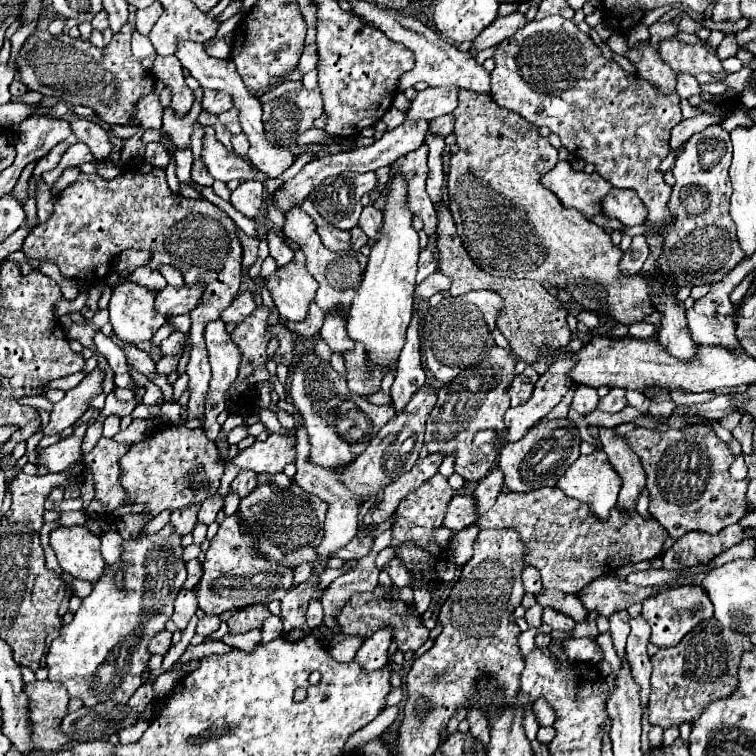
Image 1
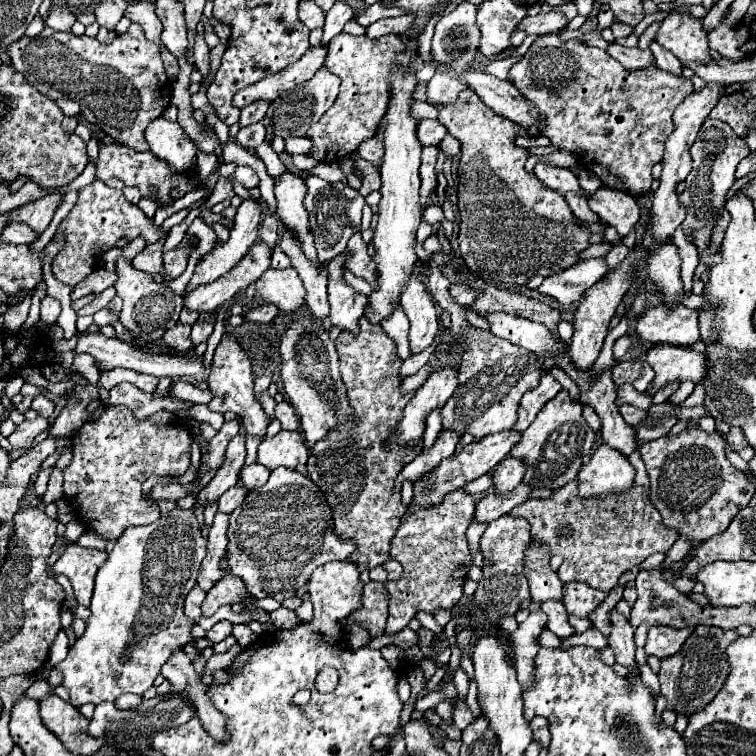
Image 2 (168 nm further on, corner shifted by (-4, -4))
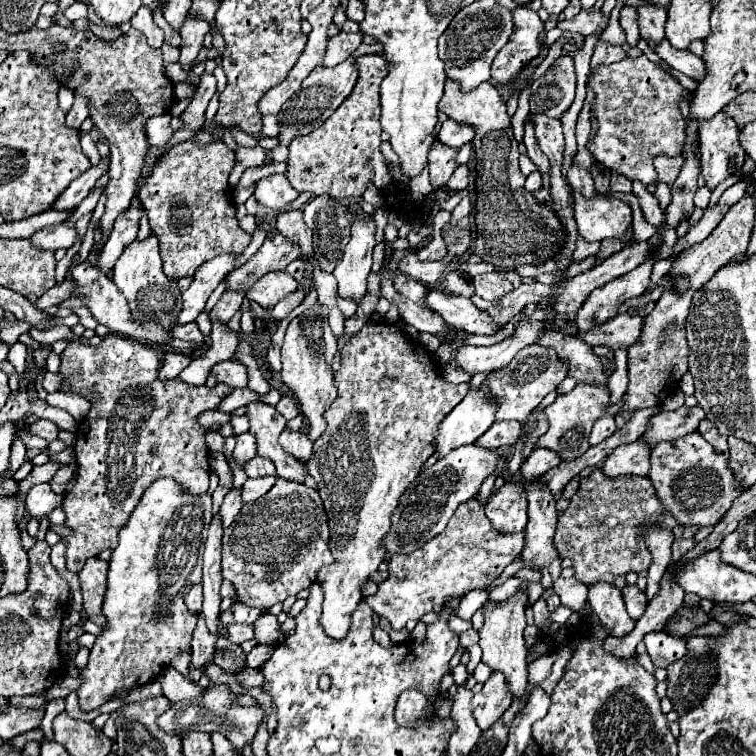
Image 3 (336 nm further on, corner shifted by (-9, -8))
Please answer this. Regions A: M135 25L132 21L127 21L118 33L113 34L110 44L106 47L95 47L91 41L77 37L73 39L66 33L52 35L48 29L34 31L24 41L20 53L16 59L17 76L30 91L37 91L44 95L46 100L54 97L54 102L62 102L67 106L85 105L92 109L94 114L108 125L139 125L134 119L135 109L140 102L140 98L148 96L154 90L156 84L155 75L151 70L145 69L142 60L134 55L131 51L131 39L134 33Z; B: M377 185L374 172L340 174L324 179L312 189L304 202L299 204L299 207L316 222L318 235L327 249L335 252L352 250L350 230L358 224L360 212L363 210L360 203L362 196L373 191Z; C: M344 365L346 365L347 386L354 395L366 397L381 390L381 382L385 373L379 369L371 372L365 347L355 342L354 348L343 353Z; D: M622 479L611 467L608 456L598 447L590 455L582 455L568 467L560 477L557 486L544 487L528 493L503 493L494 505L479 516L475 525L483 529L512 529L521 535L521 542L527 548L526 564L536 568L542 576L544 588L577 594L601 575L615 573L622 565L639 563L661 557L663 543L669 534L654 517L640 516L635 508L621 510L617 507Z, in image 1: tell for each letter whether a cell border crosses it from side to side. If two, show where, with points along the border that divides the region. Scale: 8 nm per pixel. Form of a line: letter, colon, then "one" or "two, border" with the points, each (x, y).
A: one
B: two, border (306, 198), (311, 201), (312, 206), (335, 228), (349, 230)
C: one
D: two, border (556, 486), (569, 496), (585, 502), (602, 519), (606, 519), (608, 512), (616, 506)

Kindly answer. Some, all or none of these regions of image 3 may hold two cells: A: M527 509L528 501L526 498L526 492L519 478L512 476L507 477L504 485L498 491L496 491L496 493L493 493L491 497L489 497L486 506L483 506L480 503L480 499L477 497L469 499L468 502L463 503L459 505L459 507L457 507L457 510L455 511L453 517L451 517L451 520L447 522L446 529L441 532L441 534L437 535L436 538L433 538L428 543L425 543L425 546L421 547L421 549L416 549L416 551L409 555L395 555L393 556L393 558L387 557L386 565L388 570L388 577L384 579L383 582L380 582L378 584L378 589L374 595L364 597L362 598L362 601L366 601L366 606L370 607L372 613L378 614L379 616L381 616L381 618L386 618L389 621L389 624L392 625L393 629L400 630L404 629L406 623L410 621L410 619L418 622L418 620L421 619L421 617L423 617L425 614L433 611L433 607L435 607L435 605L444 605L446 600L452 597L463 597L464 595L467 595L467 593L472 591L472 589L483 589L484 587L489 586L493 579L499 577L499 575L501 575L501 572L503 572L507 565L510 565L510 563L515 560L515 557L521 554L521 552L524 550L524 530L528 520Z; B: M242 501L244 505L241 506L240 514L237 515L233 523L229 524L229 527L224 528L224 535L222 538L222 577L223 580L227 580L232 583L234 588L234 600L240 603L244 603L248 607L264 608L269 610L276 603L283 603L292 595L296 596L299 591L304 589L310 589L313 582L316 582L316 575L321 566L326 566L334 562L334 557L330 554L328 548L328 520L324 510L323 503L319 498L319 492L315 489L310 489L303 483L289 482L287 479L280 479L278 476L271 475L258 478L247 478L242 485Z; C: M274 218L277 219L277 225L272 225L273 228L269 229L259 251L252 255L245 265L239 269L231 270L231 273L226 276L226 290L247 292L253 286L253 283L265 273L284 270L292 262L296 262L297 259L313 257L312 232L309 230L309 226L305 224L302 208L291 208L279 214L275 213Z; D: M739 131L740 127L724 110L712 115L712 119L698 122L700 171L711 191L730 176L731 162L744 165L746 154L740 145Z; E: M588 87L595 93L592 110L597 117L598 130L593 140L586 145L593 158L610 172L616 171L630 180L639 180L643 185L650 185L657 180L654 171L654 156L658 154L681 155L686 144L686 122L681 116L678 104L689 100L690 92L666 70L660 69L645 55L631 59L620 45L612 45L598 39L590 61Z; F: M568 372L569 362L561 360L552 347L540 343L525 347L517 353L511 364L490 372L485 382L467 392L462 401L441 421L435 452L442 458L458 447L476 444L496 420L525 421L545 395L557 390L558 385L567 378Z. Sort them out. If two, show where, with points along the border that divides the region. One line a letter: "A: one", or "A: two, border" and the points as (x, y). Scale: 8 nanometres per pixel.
A: two, border (484, 506), (484, 515), (499, 530), (503, 532), (523, 531)
B: two, border (278, 478), (262, 497), (244, 504)
C: two, border (272, 228), (279, 230), (294, 242), (300, 248), (303, 257)
D: one
E: two, border (626, 57), (616, 62), (600, 65), (591, 72)
F: two, border (485, 382), (488, 384), (497, 402), (496, 419)

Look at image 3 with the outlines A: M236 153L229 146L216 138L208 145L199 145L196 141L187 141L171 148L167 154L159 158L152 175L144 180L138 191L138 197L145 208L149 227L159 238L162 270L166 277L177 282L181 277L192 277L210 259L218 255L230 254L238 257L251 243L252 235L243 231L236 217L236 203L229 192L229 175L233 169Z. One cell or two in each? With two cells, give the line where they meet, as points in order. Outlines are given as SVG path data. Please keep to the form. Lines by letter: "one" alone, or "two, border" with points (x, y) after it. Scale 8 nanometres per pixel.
A: one

